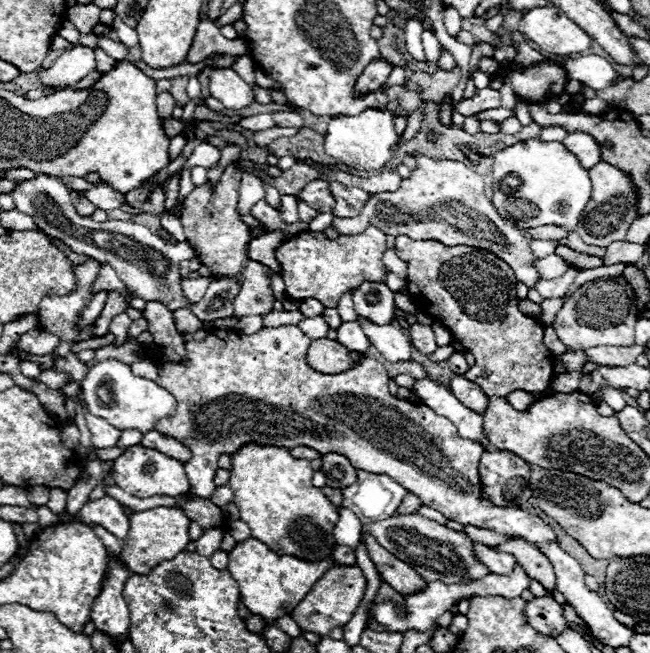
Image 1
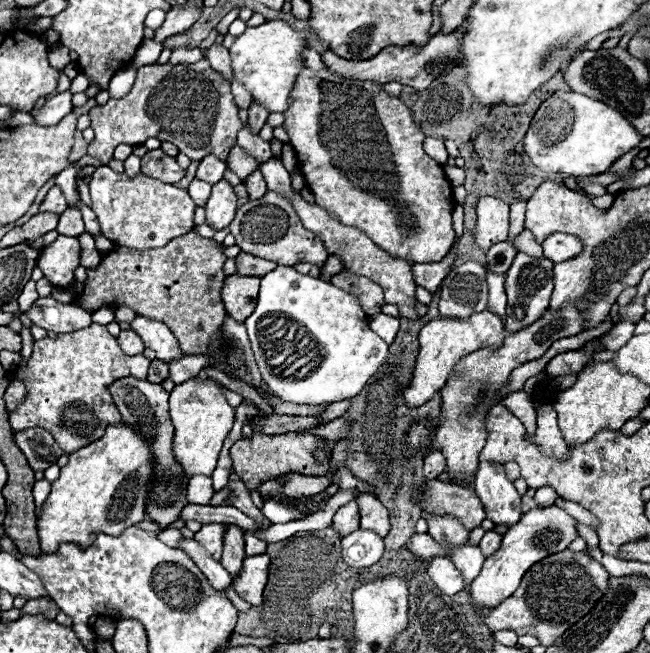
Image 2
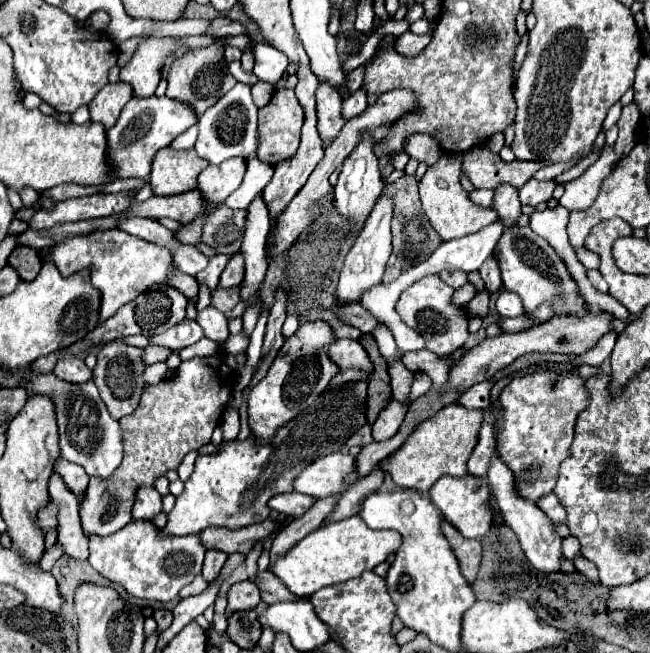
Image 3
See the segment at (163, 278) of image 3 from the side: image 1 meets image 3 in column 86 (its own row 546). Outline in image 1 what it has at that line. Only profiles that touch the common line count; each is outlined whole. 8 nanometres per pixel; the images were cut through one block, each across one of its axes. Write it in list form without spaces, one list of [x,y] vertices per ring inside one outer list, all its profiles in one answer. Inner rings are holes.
[[[246,538],[238,542],[232,548],[232,552],[228,552],[228,556],[228,572],[232,572],[234,580],[240,586],[240,600],[252,614],[260,614],[268,622],[284,614],[290,614],[300,604],[300,600],[310,592],[312,584],[334,566],[334,560],[330,558],[324,558],[320,562],[308,562],[296,556],[278,554],[256,538]]]

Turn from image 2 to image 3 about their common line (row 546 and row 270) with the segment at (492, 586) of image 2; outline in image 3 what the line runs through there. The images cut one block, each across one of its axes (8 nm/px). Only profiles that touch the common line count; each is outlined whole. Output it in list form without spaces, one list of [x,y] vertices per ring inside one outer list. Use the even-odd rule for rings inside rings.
[[[530,226],[504,228],[494,254],[498,258],[498,268],[502,272],[504,288],[510,292],[516,292],[520,296],[524,310],[532,312],[544,300],[552,300],[556,314],[570,314],[570,312],[582,314],[584,312],[584,308],[586,308],[584,298],[580,298],[576,294],[578,286],[576,286],[574,278],[570,276],[566,264],[558,258],[554,248],[544,238],[540,238],[536,232],[532,232]]]

